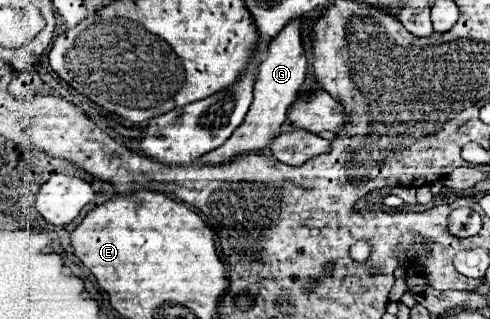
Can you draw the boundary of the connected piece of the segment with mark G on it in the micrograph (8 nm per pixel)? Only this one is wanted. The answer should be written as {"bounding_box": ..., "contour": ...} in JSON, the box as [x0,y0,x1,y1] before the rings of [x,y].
{"bounding_box":[201,19,307,165],"contour":[[[295,19],[289,25],[285,25],[283,31],[271,41],[271,45],[267,49],[267,57],[257,69],[255,99],[245,117],[245,125],[241,125],[241,129],[237,129],[237,133],[233,133],[233,137],[229,137],[229,141],[221,149],[215,149],[213,153],[201,157],[201,163],[223,165],[223,163],[233,161],[233,157],[263,151],[281,133],[281,125],[287,119],[287,111],[289,111],[291,103],[295,101],[295,97],[305,81],[305,71],[307,71],[307,59],[305,59],[299,31],[301,31],[301,19]]]}

